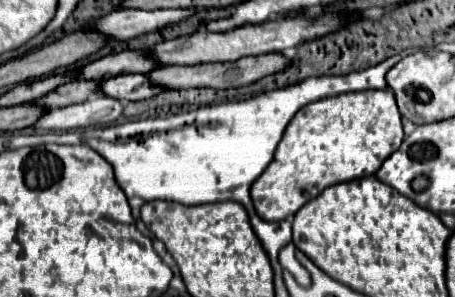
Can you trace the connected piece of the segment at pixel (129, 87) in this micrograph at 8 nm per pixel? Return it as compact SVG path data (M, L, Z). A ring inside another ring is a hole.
M120 74L108 80L100 80L98 88L104 96L116 100L146 100L162 92L160 88L150 88L150 84L146 84L146 74Z

